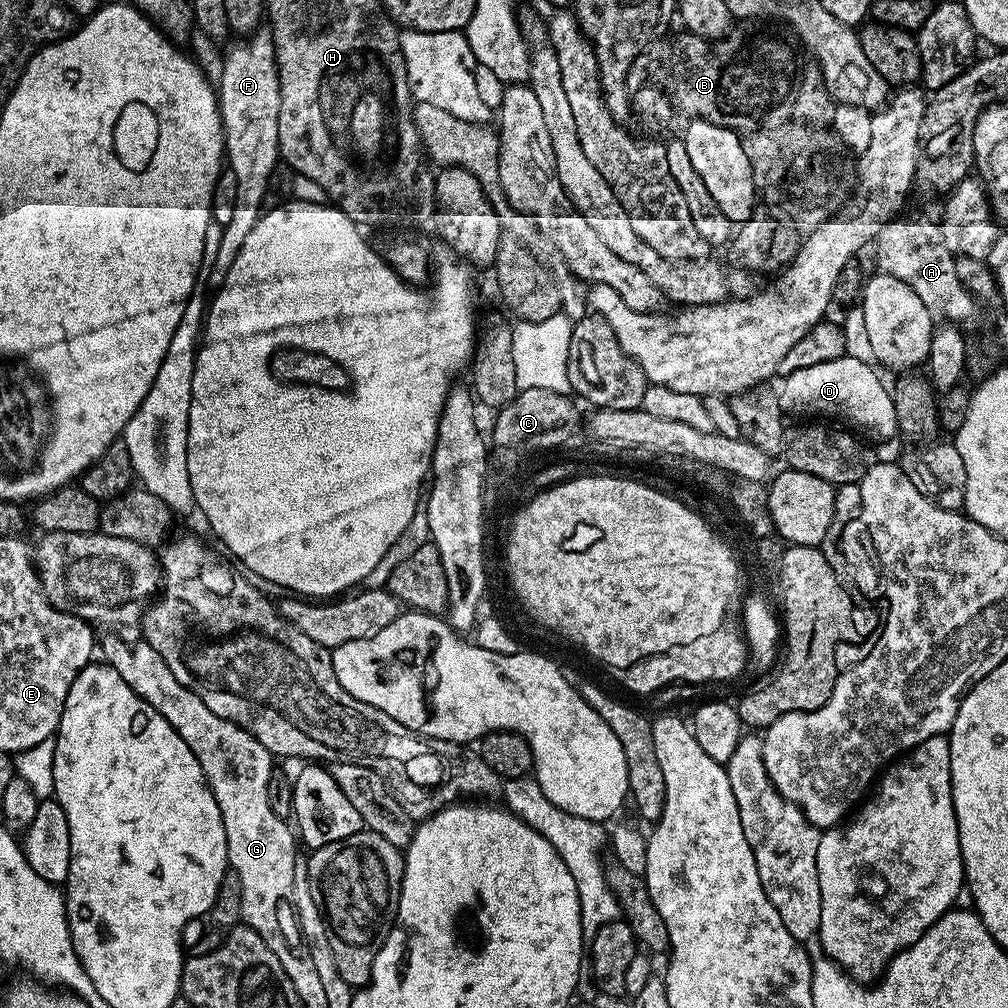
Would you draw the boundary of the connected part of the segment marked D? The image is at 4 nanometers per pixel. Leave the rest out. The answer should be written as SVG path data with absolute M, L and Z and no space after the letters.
M847 355L834 358L834 362L806 366L806 370L794 370L794 374L783 377L784 385L779 385L780 409L785 414L792 415L793 412L800 416L796 418L827 418L849 429L869 432L880 440L888 440L898 432L894 402L889 385L880 381L875 370L877 371L873 365Z

